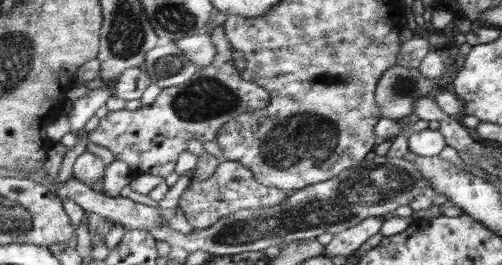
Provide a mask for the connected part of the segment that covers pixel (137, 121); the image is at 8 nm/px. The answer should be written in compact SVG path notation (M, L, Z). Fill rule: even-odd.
M221 25L215 27L212 29L210 37L216 49L221 50L213 64L198 68L188 81L179 86L162 89L152 104L142 105L134 111L126 109L109 111L105 117L100 119L98 127L87 133L89 142L110 150L116 160L125 162L131 168L134 176L150 174L160 176L165 180L175 170L175 162L177 162L179 154L187 150L187 142L193 140L197 140L199 143L215 141L220 128L234 116L265 108L270 103L270 93L266 91L266 88L253 81L248 81L240 75L234 63L234 50L231 48L225 28Z

